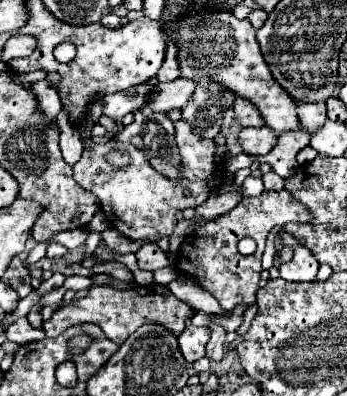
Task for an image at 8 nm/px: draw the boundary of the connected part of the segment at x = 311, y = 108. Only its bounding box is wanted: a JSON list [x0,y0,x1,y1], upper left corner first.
[298,101,326,133]

